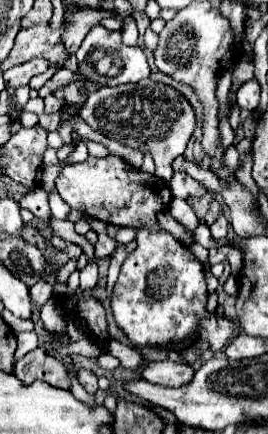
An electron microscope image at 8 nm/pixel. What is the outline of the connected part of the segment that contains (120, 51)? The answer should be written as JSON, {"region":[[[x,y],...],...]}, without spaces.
{"region":[[[94,25],[90,29],[90,33],[86,35],[86,39],[82,41],[78,53],[78,65],[80,65],[80,71],[76,75],[72,73],[64,73],[58,71],[52,79],[50,79],[50,85],[48,83],[38,91],[40,97],[46,97],[50,95],[54,89],[70,83],[70,81],[78,81],[82,77],[88,77],[90,81],[94,83],[100,83],[100,85],[110,85],[110,87],[116,87],[116,85],[122,85],[122,83],[138,83],[140,79],[148,79],[150,77],[150,67],[148,67],[148,61],[146,61],[146,55],[142,49],[138,47],[128,47],[122,43],[122,37],[120,37],[120,31],[108,31],[104,29],[102,25]]]}

